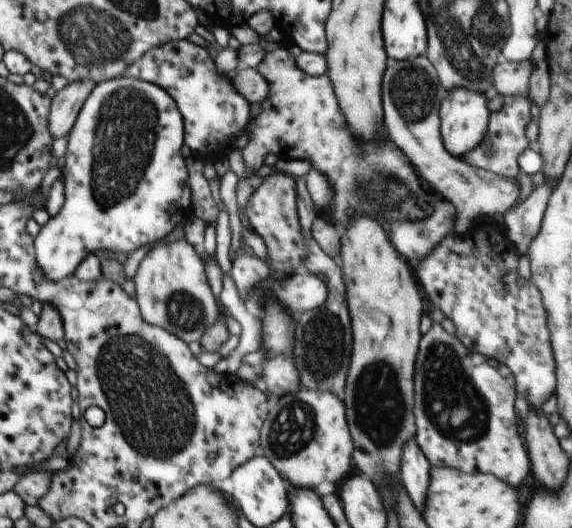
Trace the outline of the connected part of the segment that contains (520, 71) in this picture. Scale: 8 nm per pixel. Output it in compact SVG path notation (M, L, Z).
M540 41L530 60L525 61L507 61L498 59L494 70L492 70L492 84L494 84L495 93L502 96L524 96L530 102L530 113L532 119L539 119L540 107L530 100L529 75L530 70L535 63L540 60L546 60L546 45Z

